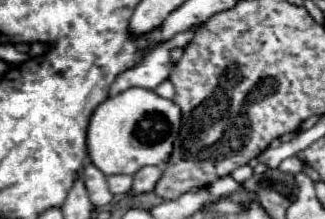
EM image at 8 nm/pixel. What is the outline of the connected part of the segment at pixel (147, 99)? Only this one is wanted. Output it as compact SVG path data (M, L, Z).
M132 88L110 96L92 114L88 126L88 156L90 162L106 176L136 174L142 166L168 162L172 142L180 130L180 110L172 100L160 98L152 90Z

